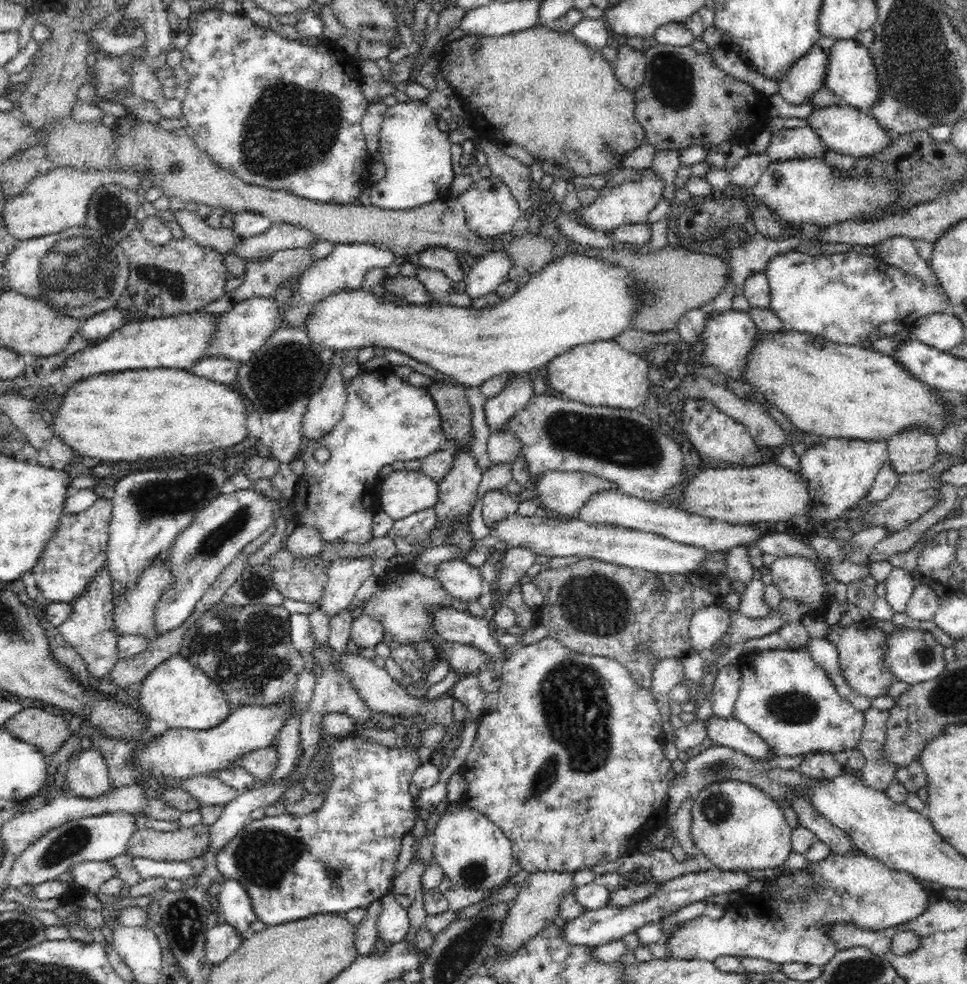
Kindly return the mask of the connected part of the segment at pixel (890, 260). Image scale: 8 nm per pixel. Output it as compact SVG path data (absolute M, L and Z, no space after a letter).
M893 236L885 238L873 247L878 252L880 260L918 277L920 282L941 289L936 278L937 274L930 268L929 262L918 255L912 239L905 236Z

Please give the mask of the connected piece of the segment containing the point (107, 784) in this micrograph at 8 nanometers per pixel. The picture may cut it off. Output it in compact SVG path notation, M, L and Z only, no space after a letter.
M93 747L74 751L69 757L63 771L65 774L65 782L69 786L67 792L76 797L93 799L113 789L104 757L100 751L97 751Z

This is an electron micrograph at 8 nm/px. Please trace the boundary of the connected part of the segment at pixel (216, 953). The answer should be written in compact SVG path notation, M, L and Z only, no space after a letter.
M216 921L205 935L207 965L221 964L240 947L242 942L242 936L232 925Z

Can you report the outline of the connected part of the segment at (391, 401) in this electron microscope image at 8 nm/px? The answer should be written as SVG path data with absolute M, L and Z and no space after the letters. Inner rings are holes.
M374 363L374 369L363 370L347 381L347 400L343 408L343 417L334 426L334 430L318 442L306 444L301 460L305 469L299 478L295 494L292 497L296 515L295 525L318 529L326 542L358 542L364 544L371 538L372 518L379 509L378 495L380 482L374 482L378 470L384 464L396 460L402 462L426 459L437 451L453 451L453 444L444 433L441 414L437 403L426 387L410 386L396 378L394 374L384 374ZM326 447L330 450L330 459L325 464L315 460L316 449Z

